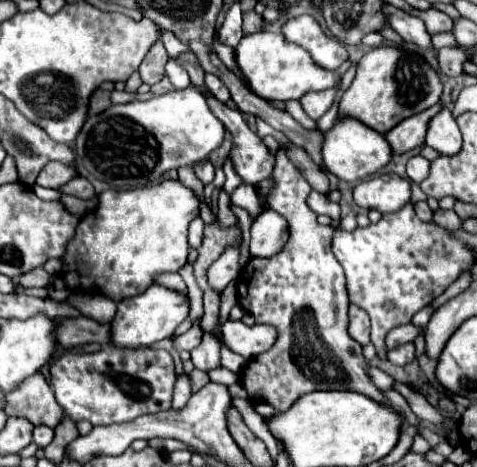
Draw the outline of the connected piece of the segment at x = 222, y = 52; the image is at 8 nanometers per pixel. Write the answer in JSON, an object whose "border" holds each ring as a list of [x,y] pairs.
{"border":[[[214,36],[214,50],[216,50],[218,58],[222,60],[222,64],[236,74],[238,66],[236,66],[236,60],[234,60],[234,50],[228,48],[228,46],[224,46],[224,44],[220,44],[220,42],[218,42],[218,36]]]}

